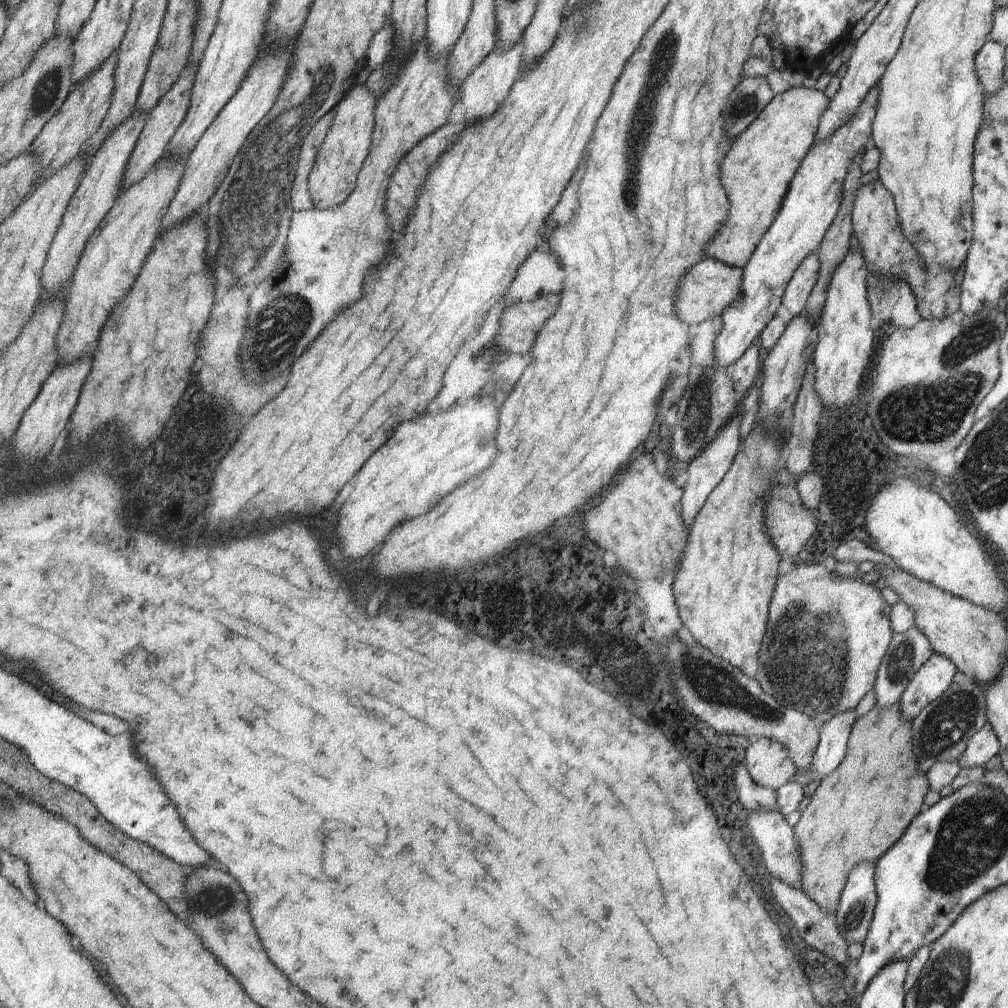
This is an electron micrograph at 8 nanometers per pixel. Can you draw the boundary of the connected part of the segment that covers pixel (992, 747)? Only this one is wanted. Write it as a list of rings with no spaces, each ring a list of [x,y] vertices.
[[[986,723],[981,730],[977,730],[975,735],[971,736],[956,762],[959,768],[983,767],[990,758],[997,754],[997,738],[991,726]]]

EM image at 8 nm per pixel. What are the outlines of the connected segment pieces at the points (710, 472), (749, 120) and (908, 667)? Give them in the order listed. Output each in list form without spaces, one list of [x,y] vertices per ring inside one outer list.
[[[737,414],[735,418],[731,418],[725,426],[721,426],[721,430],[717,432],[715,438],[707,444],[707,448],[699,454],[699,458],[693,460],[690,465],[686,466],[689,474],[686,487],[684,488],[684,498],[682,501],[683,509],[681,516],[685,526],[690,529],[695,524],[695,518],[699,515],[699,510],[703,507],[707,496],[719,485],[723,476],[729,470],[735,454],[737,454],[739,442],[739,421],[741,415]]]
[[[763,76],[741,80],[723,104],[724,138],[742,135],[758,119],[773,96]]]
[[[911,626],[911,628],[901,634],[894,634],[889,642],[889,646],[887,646],[887,652],[883,654],[881,664],[877,668],[875,683],[872,687],[875,696],[874,705],[879,706],[879,708],[887,708],[891,704],[898,704],[909,680],[932,654],[929,642],[925,640],[923,634],[915,626]]]

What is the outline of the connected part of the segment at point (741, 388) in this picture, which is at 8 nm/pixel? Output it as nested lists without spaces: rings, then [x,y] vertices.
[[[751,344],[746,352],[733,366],[727,368],[726,376],[731,380],[733,390],[737,394],[737,400],[740,401],[748,392],[748,389],[754,384],[762,366],[762,354]]]

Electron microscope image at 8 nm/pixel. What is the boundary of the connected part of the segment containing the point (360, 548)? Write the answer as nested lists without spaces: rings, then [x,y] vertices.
[[[477,396],[469,398],[469,402],[465,406],[455,404],[451,410],[445,410],[437,416],[427,414],[427,416],[423,416],[423,420],[403,424],[403,428],[399,428],[399,432],[395,432],[395,436],[383,446],[383,452],[379,448],[379,452],[375,452],[375,456],[371,456],[371,460],[367,460],[367,464],[363,466],[363,472],[359,472],[359,476],[357,476],[355,490],[351,492],[349,500],[345,502],[345,506],[341,510],[337,540],[341,544],[345,544],[345,546],[341,546],[343,556],[349,560],[367,556],[373,548],[381,546],[387,540],[387,536],[391,534],[391,530],[397,524],[401,524],[405,518],[421,516],[423,512],[431,510],[439,502],[441,496],[444,497],[455,492],[467,480],[471,480],[479,472],[487,470],[497,456],[497,446],[495,446],[497,426],[499,426],[497,404],[499,404],[499,400],[495,400],[495,397]]]

